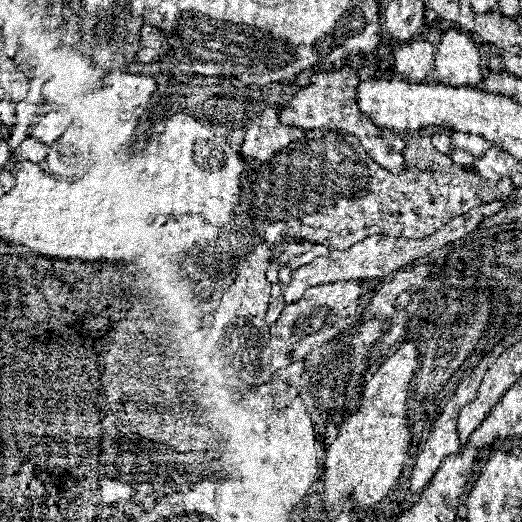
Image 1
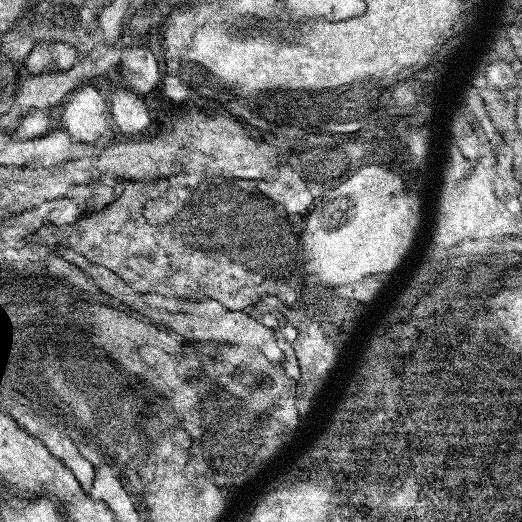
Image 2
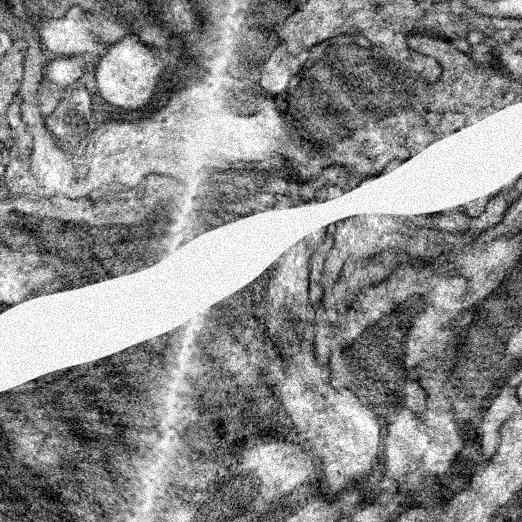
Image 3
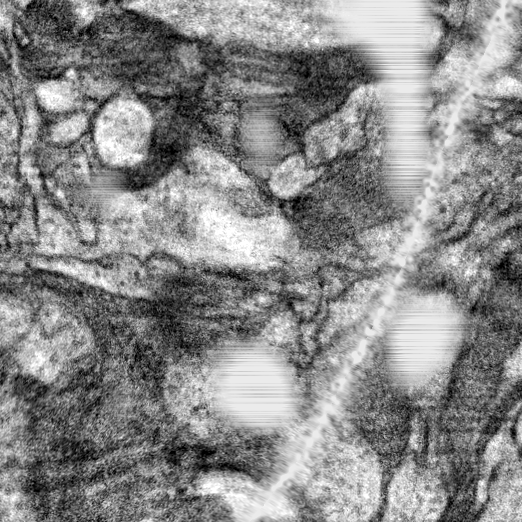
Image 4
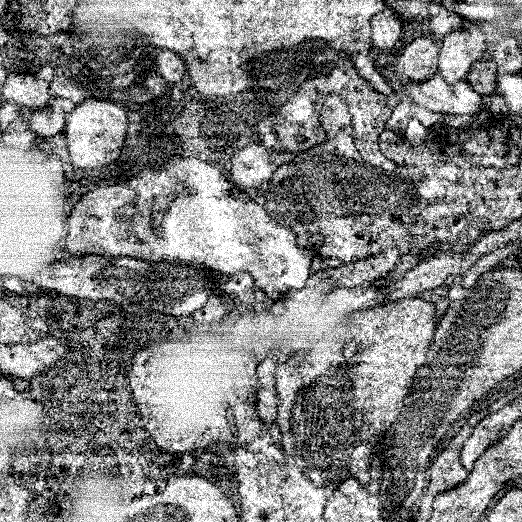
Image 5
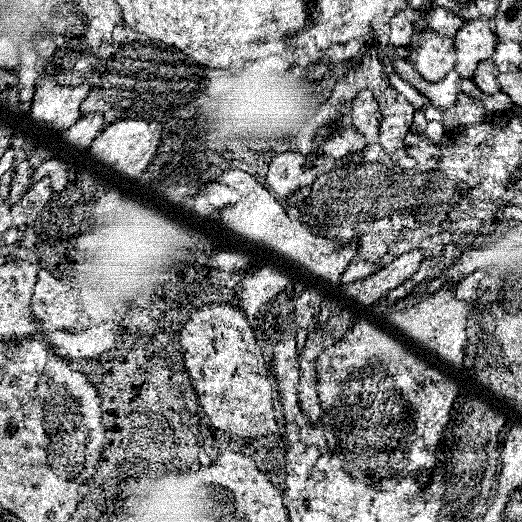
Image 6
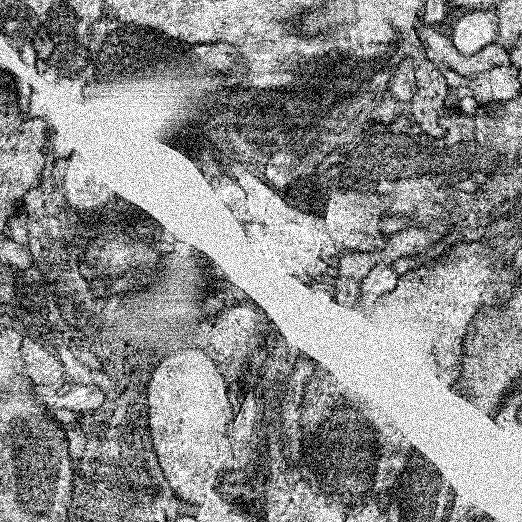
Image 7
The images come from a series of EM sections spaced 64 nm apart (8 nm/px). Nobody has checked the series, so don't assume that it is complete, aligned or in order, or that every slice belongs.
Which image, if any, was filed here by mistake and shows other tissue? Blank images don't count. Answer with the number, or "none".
none

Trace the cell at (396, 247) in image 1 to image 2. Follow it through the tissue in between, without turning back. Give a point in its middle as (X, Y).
(206, 321)

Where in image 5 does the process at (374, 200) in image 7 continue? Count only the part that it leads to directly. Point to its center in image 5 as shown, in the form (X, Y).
(222, 228)

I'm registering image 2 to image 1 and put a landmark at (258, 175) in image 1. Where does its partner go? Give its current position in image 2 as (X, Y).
(295, 230)

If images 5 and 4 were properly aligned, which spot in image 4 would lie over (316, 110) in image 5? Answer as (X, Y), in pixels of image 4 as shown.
(362, 117)

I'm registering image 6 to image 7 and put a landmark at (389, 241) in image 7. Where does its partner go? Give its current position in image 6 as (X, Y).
(362, 288)

